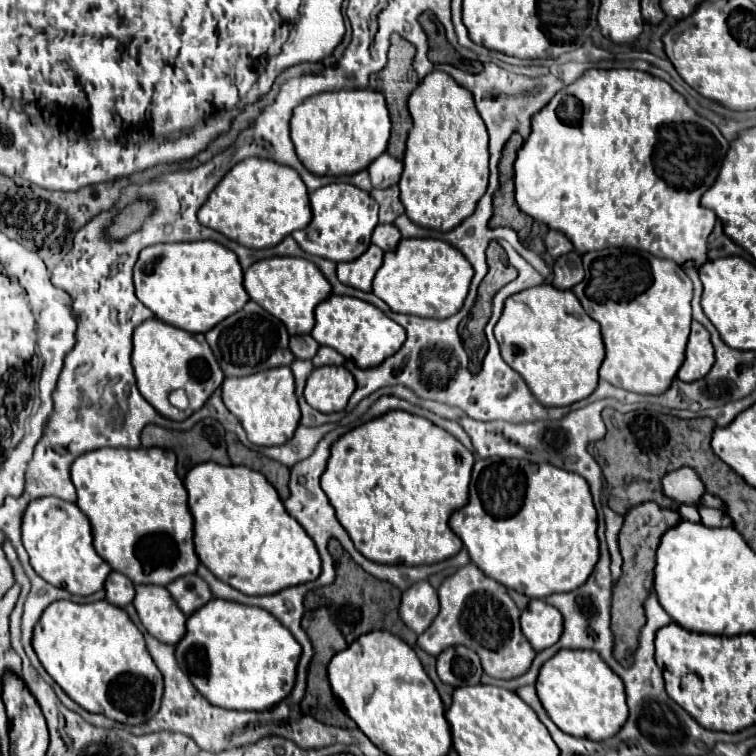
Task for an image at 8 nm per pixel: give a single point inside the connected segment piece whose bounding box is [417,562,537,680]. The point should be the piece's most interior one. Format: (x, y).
(476, 611)

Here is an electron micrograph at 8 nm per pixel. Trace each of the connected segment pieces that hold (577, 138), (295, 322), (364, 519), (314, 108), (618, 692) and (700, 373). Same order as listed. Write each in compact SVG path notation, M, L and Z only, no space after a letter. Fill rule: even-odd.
M587 70L577 82L565 86L559 94L555 94L555 98L539 114L531 118L531 136L517 152L517 160L515 160L515 198L519 208L525 214L547 224L553 230L563 232L573 242L575 250L581 254L603 250L609 246L627 246L627 248L645 250L657 258L673 260L679 266L689 266L687 262L693 262L693 266L701 268L707 262L707 238L713 232L717 216L713 214L713 210L703 208L699 200L703 192L713 186L727 150L729 150L729 142L723 138L723 134L709 120L699 116L685 102L685 98L661 78L655 78L639 70ZM671 158L681 158L681 160L675 164Z
M275 256L255 262L245 272L245 290L261 308L279 318L291 336L309 334L315 326L315 306L331 296L331 284L323 278L321 270L305 258Z
M393 410L393 412L387 412L387 414L383 414L383 416L367 422L367 424L363 424L363 426L347 432L345 436L341 436L331 446L331 458L329 458L327 470L321 476L321 488L327 494L331 506L335 508L337 520L343 524L343 528L349 532L351 540L355 542L355 548L365 558L369 558L371 562L377 562L377 564L405 564L405 566L437 564L437 562L443 562L447 558L453 558L463 548L463 542L449 528L449 516L455 510L463 508L467 504L467 500L469 500L469 480L471 480L473 462L475 462L473 454L457 438L453 438L449 432L445 432L443 428L435 426L433 422L429 422L429 420L421 418L421 416L415 416L415 414L409 414L409 412L403 412L403 410Z
M347 90L311 96L293 110L291 140L303 166L317 176L343 176L367 168L387 150L391 132L389 110L381 92Z
M561 650L539 672L537 694L549 718L567 734L587 740L615 736L629 718L623 680L605 664L595 650Z
M692 320L689 344L687 344L687 358L677 378L683 382L701 380L711 372L713 364L715 364L715 352L709 340L709 332L697 320Z

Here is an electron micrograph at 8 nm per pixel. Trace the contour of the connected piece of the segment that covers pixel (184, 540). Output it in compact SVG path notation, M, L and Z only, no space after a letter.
M119 448L83 454L71 466L77 506L93 526L95 550L133 584L167 586L199 566L187 490L177 476L177 458L165 448Z

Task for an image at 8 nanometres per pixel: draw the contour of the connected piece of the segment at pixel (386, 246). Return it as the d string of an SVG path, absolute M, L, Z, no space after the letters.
M379 224L373 230L373 244L379 246L383 252L395 250L399 240L401 240L401 232L397 230L395 224Z

